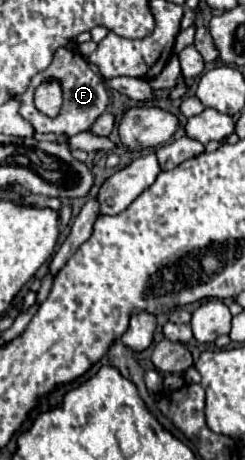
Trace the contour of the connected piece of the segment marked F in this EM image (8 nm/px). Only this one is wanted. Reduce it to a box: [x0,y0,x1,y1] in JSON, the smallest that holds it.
[19,47,111,137]

